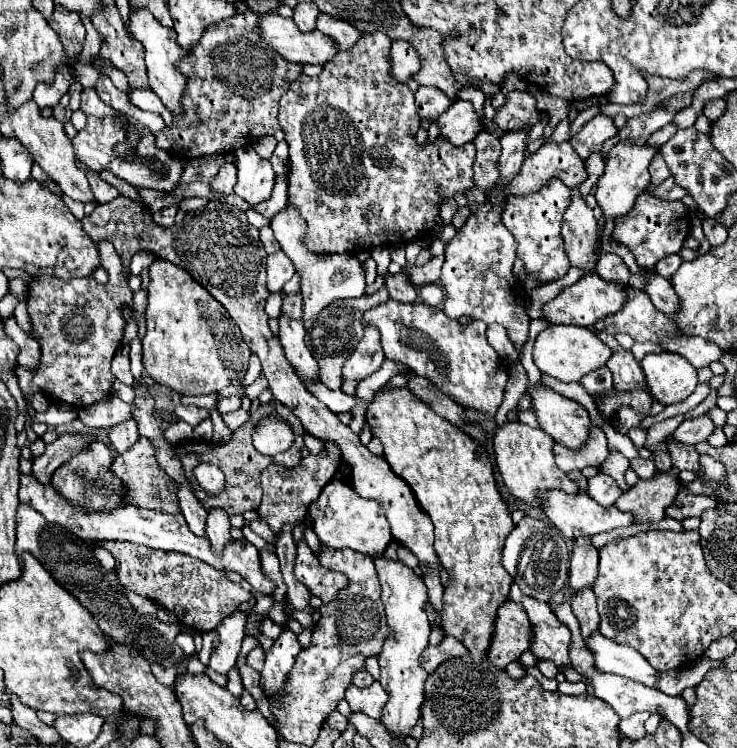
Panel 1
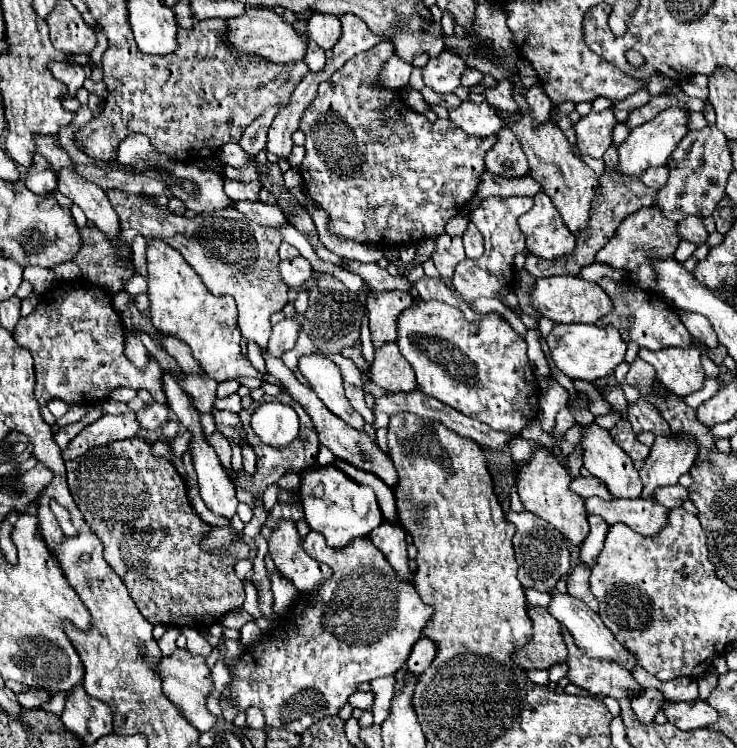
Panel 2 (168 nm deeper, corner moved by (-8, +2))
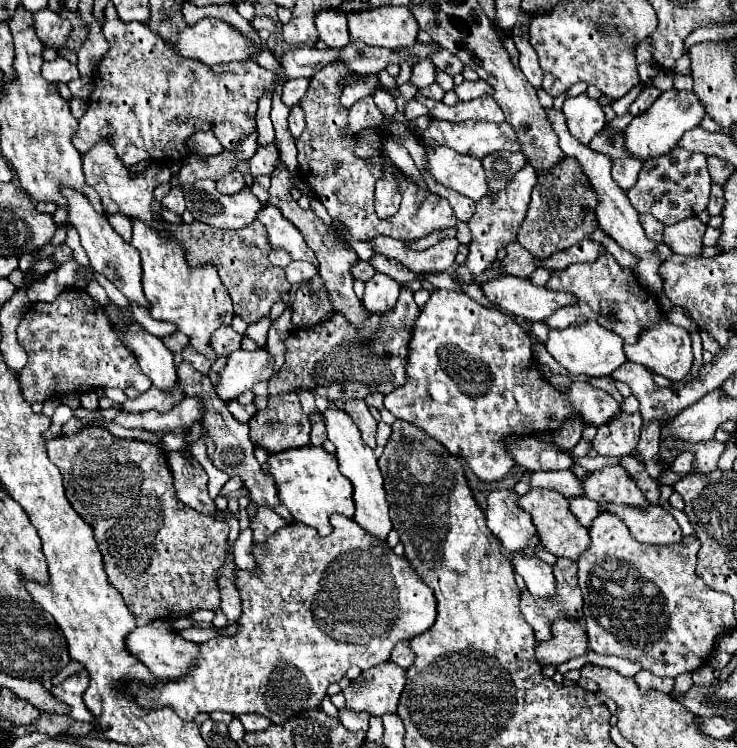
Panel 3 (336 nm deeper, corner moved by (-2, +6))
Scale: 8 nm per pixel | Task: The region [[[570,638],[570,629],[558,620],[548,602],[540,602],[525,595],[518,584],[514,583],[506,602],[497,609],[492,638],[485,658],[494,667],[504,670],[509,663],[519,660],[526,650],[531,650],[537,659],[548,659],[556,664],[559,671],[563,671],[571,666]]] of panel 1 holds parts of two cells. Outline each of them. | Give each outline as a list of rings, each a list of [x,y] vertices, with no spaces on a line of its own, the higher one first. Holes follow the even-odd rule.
[[[515,583],[510,588],[507,600],[519,603],[523,607],[531,631],[530,650],[537,659],[552,661],[559,671],[570,667],[571,632],[558,620],[549,603],[525,595]]]
[[[506,600],[497,609],[490,646],[485,653],[488,663],[504,670],[511,662],[530,650],[531,631],[523,607]]]

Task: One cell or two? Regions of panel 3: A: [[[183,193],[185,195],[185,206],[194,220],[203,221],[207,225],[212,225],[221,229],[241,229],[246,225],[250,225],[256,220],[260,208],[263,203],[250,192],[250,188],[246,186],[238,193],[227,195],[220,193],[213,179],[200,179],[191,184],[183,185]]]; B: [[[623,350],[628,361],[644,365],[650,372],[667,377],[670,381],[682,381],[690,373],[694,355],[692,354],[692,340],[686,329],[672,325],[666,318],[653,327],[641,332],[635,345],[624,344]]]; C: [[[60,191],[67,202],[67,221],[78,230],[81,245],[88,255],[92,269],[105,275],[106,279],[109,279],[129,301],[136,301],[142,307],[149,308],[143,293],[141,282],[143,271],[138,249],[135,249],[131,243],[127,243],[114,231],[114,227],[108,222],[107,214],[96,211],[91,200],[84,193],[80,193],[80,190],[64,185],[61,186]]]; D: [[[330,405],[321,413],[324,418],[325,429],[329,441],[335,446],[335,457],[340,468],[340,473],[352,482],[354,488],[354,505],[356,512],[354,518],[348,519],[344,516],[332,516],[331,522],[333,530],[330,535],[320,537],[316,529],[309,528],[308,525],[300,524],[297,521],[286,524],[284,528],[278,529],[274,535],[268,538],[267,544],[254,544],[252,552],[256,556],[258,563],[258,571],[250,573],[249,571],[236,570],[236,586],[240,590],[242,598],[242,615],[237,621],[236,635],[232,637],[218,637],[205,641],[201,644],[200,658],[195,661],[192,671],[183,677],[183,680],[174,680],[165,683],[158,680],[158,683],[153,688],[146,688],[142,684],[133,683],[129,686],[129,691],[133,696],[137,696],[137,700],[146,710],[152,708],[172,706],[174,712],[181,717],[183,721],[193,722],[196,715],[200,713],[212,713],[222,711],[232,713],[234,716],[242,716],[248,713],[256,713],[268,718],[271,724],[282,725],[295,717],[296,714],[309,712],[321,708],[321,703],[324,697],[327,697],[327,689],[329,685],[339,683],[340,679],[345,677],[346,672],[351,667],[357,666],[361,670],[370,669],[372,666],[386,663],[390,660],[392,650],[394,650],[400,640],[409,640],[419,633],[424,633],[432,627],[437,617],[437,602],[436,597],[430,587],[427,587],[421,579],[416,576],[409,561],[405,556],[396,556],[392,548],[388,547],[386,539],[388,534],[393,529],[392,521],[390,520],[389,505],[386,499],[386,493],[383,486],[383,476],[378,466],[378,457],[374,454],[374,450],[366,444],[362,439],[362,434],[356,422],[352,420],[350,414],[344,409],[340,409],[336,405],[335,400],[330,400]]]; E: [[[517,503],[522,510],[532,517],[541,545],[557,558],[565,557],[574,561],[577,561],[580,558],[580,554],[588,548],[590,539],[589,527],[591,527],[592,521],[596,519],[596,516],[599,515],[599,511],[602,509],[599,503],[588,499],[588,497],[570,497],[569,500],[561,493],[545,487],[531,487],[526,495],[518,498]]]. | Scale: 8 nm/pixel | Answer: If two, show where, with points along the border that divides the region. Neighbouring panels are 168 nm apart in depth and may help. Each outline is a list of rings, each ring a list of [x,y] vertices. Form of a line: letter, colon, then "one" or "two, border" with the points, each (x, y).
A: one
B: one
C: one
D: two, border (354, 518), (365, 531), (385, 541)
E: two, border (569, 500), (569, 510), (588, 528)

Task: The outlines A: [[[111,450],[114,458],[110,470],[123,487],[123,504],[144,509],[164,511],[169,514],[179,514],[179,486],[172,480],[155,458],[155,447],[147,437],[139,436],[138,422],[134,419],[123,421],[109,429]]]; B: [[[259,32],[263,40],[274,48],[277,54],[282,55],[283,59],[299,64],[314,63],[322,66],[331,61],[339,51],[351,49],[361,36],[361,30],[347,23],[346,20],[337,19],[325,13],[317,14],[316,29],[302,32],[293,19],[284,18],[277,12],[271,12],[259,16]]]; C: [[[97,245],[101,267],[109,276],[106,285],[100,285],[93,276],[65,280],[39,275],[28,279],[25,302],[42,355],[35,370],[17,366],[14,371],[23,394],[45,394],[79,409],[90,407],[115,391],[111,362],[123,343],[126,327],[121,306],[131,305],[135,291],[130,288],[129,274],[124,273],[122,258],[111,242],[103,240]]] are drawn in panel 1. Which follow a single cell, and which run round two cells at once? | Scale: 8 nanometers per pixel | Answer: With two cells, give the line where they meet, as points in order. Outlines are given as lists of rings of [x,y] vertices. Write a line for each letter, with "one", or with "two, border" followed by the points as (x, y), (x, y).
A: two, border (139, 436), (130, 448), (114, 455)
B: two, border (316, 29), (323, 34), (327, 34), (340, 50)
C: one

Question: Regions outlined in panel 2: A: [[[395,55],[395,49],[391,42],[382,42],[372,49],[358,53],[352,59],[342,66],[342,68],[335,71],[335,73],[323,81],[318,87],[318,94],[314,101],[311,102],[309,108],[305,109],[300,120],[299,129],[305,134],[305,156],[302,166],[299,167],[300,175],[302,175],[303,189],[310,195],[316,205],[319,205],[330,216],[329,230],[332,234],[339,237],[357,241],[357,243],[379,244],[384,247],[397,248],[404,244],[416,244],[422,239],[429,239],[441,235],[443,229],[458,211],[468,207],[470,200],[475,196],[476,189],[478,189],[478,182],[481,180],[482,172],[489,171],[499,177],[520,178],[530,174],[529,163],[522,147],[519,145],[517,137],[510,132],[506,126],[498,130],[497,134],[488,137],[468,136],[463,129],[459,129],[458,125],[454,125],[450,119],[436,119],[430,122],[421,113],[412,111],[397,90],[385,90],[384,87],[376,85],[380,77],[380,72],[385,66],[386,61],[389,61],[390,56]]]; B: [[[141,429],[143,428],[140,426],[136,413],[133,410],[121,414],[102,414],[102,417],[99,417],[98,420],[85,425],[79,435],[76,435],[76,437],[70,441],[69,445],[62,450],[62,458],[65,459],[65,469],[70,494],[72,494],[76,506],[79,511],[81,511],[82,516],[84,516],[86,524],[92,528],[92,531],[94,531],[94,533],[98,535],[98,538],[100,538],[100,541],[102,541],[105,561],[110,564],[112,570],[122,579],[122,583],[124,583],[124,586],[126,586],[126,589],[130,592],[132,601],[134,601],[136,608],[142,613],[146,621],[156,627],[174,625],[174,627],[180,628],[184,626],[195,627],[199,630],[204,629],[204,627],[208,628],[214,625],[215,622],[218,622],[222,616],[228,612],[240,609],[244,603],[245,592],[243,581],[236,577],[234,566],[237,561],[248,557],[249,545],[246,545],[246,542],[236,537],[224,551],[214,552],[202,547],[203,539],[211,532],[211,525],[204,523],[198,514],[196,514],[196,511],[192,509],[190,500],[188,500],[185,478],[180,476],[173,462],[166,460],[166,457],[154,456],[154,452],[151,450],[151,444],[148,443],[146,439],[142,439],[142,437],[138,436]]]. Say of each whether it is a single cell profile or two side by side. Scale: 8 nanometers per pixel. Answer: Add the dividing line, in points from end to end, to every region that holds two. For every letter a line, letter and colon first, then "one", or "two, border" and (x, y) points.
A: two, border (497, 134), (496, 141), (484, 157), (485, 169)
B: two, border (137, 436), (93, 446), (78, 457), (65, 461)

